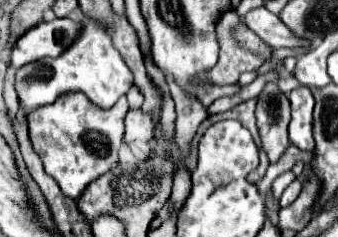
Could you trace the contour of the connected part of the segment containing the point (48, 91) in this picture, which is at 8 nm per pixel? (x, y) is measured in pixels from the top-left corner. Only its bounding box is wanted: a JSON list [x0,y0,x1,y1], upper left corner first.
[16,19,134,111]

